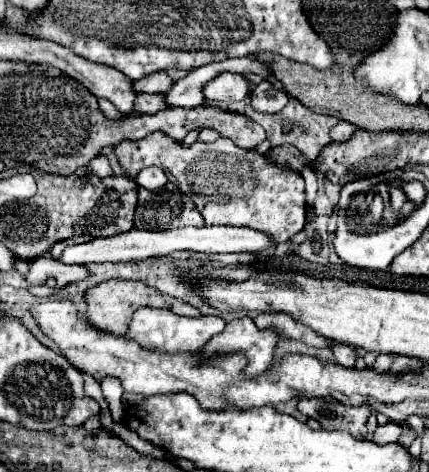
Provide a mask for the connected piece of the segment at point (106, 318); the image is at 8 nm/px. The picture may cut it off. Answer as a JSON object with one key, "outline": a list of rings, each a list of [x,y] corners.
{"outline":[[[108,281],[108,283],[100,283],[96,287],[92,287],[86,295],[86,303],[88,303],[88,319],[90,323],[94,323],[96,327],[116,333],[116,335],[124,335],[128,331],[132,313],[140,307],[156,307],[156,309],[170,309],[176,315],[184,315],[184,317],[202,317],[202,313],[192,307],[182,303],[180,299],[174,297],[164,297],[162,293],[158,293],[152,287],[146,287],[140,281]]]}

